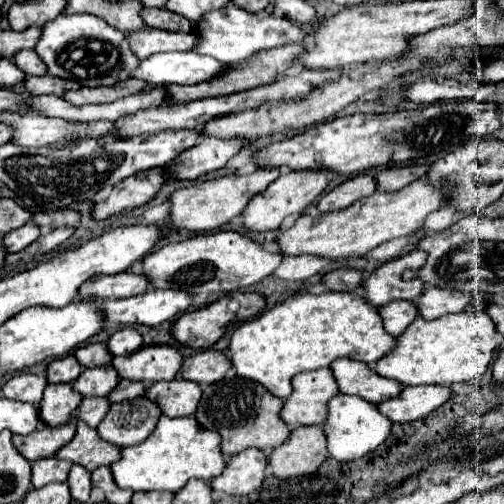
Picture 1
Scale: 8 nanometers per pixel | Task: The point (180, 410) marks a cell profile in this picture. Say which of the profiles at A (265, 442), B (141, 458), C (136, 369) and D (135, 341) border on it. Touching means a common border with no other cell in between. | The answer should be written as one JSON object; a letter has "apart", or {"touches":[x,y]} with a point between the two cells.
{"A":{"touches":[199,400]},"B":{"touches":[177,416]},"C":{"touches":[161,380]},"D":"apart"}

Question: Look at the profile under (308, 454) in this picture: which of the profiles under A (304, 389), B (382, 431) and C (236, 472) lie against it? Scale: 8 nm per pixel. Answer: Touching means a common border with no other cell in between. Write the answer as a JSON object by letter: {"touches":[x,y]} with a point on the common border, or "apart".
{"A":{"touches":[307,425]},"B":{"touches":[325,441]},"C":{"touches":[267,463]}}

